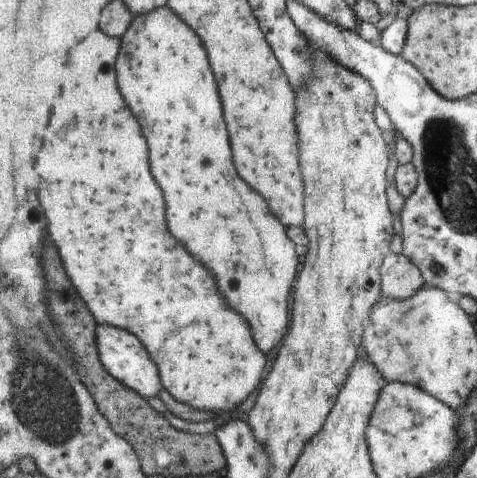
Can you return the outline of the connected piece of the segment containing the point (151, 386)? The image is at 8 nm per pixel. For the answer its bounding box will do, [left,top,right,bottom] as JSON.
[97,323,164,398]

